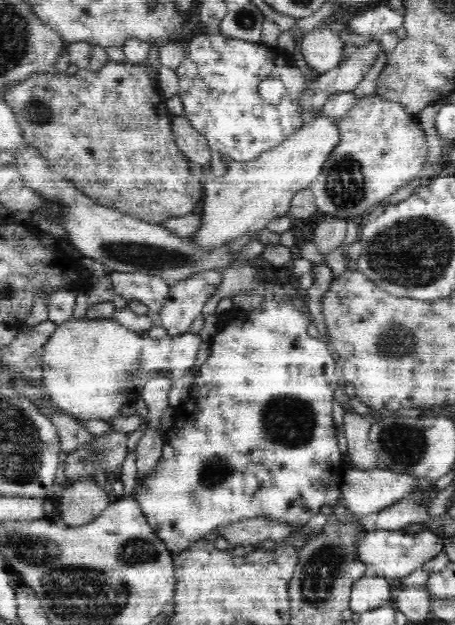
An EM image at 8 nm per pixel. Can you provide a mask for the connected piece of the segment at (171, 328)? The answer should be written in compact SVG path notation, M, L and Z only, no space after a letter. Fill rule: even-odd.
M220 269L199 272L169 288L168 298L159 310L158 324L169 336L186 334L192 322L202 314L208 300L224 280Z

